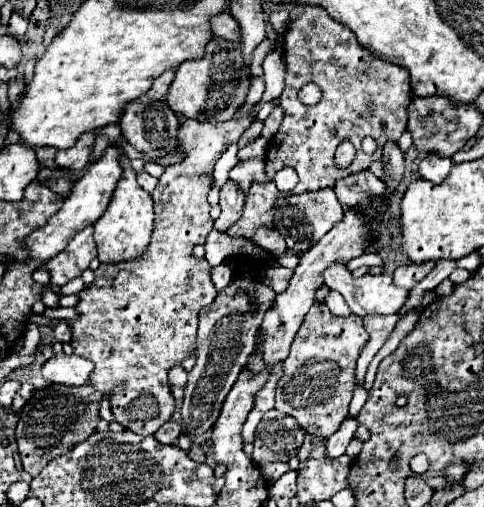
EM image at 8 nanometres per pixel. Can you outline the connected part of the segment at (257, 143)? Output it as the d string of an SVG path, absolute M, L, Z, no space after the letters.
M259 135L253 143L249 143L247 147L243 147L243 149L237 153L239 161L251 159L251 157L263 157L265 151L267 151L267 143L269 143L269 139L265 139L263 135Z

